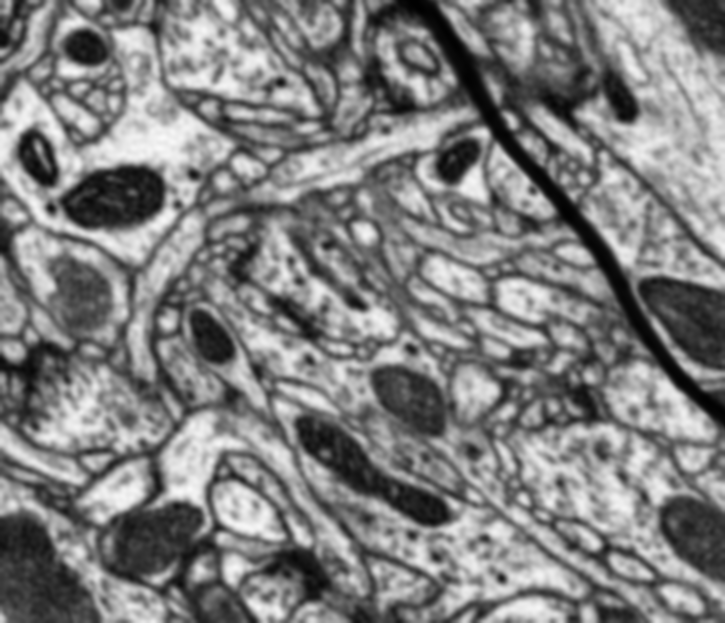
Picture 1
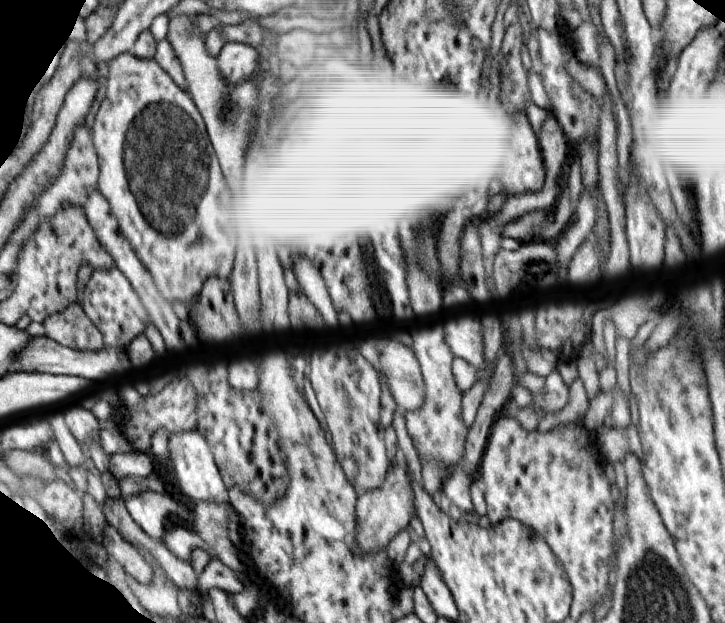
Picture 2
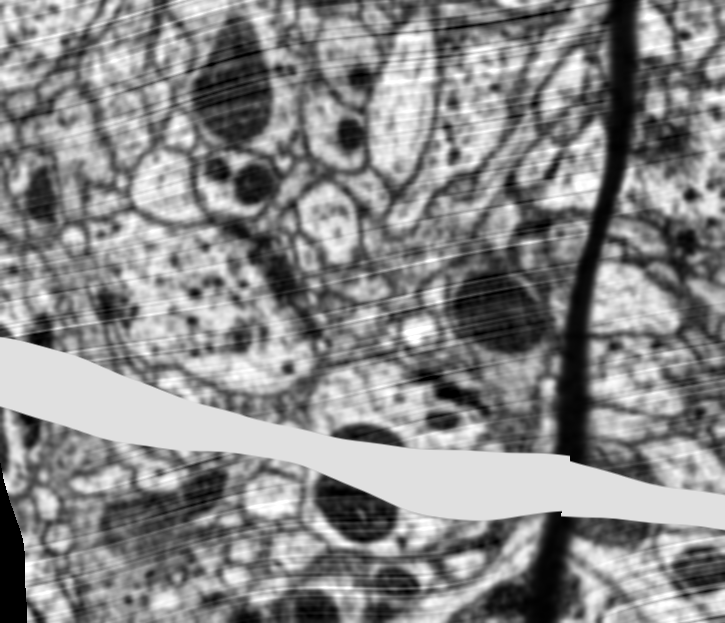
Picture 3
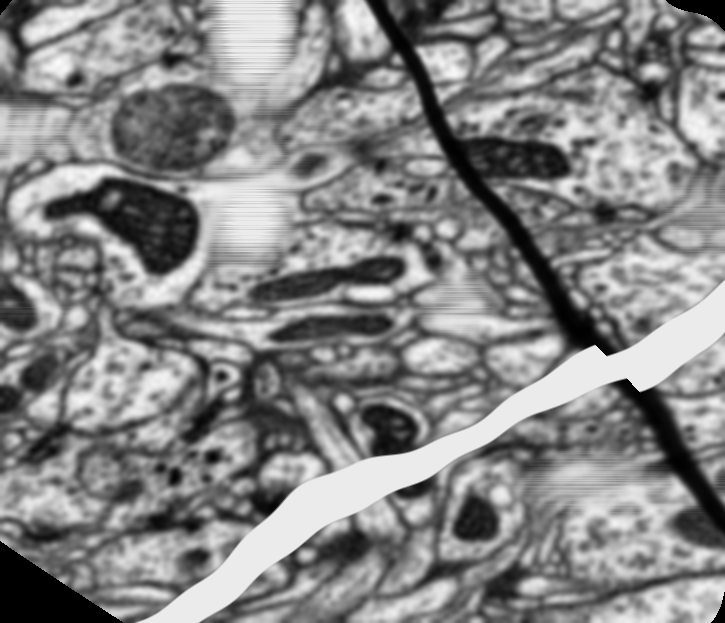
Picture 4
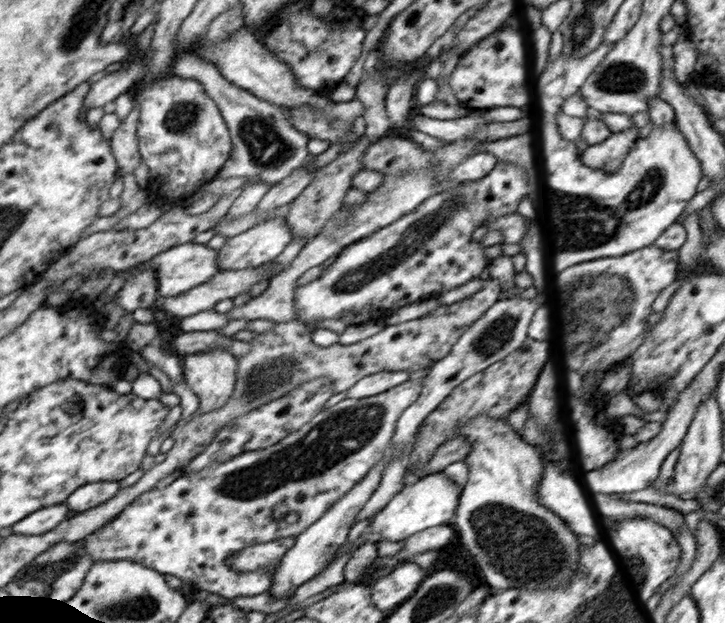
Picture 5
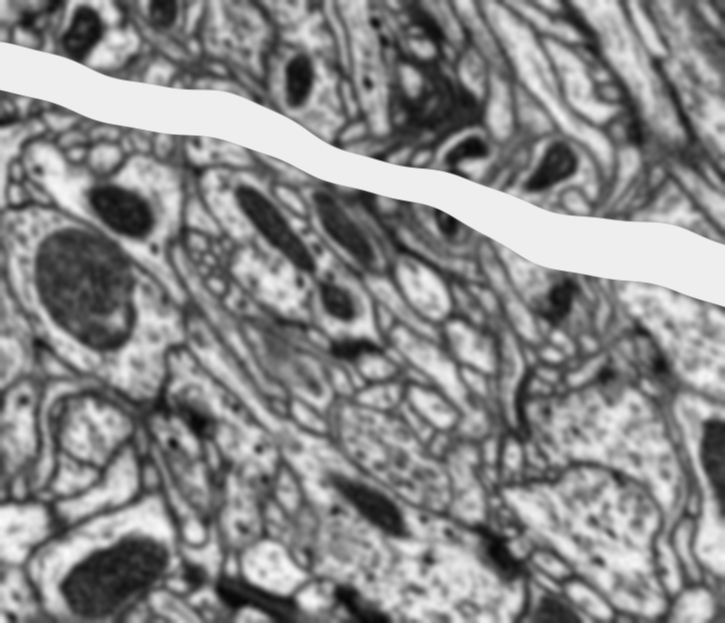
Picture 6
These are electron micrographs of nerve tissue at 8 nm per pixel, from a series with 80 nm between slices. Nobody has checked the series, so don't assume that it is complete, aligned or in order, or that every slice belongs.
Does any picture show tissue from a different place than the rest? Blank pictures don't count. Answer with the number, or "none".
3

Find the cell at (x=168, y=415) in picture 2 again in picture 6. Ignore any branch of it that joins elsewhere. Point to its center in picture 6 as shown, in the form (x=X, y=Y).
(x=254, y=461)

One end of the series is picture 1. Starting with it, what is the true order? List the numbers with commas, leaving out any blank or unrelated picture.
1, 5, 4, 6, 2

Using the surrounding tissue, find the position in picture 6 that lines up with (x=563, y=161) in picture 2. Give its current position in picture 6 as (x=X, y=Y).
(x=441, y=63)

